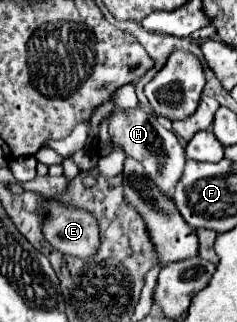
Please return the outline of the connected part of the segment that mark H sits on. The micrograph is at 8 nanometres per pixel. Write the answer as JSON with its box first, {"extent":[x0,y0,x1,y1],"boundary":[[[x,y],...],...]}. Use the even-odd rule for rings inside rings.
{"extent":[110,108,186,198],"boundary":[[[114,108],[110,114],[110,138],[116,146],[124,150],[126,156],[138,160],[144,166],[154,186],[158,186],[168,198],[172,198],[174,188],[178,186],[184,172],[184,164],[186,164],[186,152],[180,146],[174,132],[166,130],[154,116],[146,114],[140,108],[134,108],[134,110]]]}

